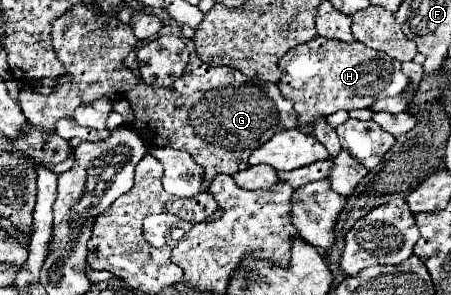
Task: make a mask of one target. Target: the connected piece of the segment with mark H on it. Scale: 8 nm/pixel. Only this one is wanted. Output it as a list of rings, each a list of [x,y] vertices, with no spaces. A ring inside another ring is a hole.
[[[321,36],[291,48],[279,60],[279,68],[281,80],[277,86],[285,98],[293,100],[297,126],[305,134],[313,132],[313,122],[319,118],[325,118],[337,110],[369,108],[381,98],[401,94],[409,82],[401,70],[401,62],[385,52],[371,50],[361,42],[343,44],[339,40],[327,40]]]

